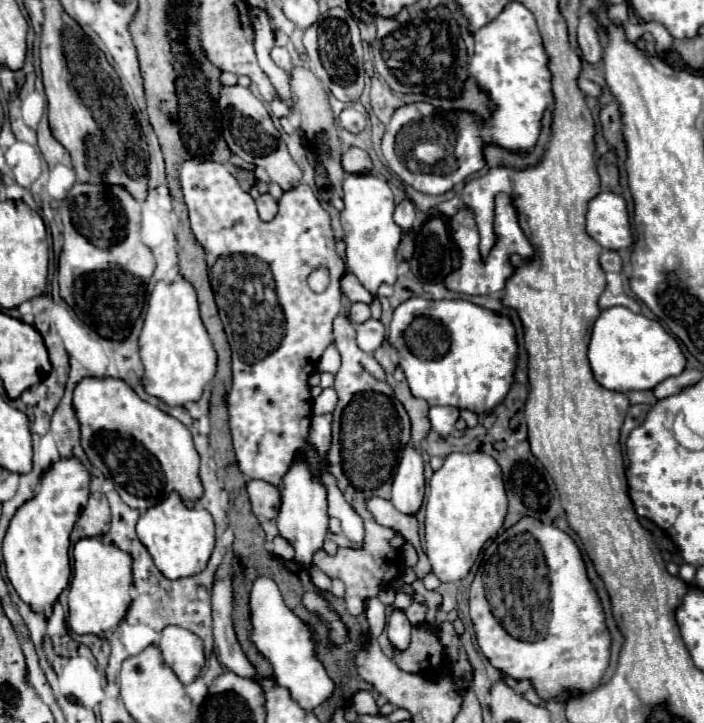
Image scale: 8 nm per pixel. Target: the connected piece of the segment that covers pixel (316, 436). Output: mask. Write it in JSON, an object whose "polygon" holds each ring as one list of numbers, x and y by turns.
{"polygon":[[313,415,311,417,311,443,323,457,331,443,331,423,325,415]]}

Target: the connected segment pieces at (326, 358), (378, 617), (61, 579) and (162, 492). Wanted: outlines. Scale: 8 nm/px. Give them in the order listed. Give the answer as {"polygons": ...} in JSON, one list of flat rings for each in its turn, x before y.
{"polygons":[[[333,343,325,349,325,353,321,355,318,363,318,370,322,372,329,372,333,375,337,373,340,368,341,357,339,351]],[[377,597,370,598,367,601,365,615,367,615,367,621,369,621,369,635,373,639,377,639,381,635,381,631,385,629,385,625,387,625,385,605]],[[77,457,55,461,41,477,35,497,25,501,17,509,7,527,3,539,3,559,7,567,7,577,19,597,27,605,31,605,31,609,43,613,45,617,51,613,59,593,69,585,69,535,81,515,81,509,87,505,89,485,91,473]],[[89,377,83,379,73,393,73,407,81,423,81,445,89,457,89,461,101,469,101,473,115,483,115,491,121,499,137,509,147,511,161,503,171,491,177,491,183,503,191,509,203,497,203,483,199,477,199,453,193,445,191,431,181,423,175,421,171,415,163,413,161,409,153,407,151,403,143,401,125,381,113,377]]]}

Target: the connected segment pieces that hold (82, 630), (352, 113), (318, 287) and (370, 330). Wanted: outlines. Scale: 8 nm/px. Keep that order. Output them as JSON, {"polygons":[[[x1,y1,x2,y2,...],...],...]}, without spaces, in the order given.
{"polygons":[[[87,537,75,543,73,561,75,567,69,587,68,627,77,635,103,635,121,623,131,603,131,557,115,545,105,545,99,537]],[[347,107,339,113,339,123,343,129,347,129,349,133,361,133,365,123,367,123,367,117,365,113,353,109,353,107]],[[317,267,317,269,311,271,311,275,308,277,309,287,313,289,315,293,321,293,321,291,327,289,327,287,325,287,327,279,329,279,329,271,327,271,325,267]],[[367,319,365,323,355,325,355,331,357,331,357,345,365,353,373,353,385,339,385,327,377,319]]]}

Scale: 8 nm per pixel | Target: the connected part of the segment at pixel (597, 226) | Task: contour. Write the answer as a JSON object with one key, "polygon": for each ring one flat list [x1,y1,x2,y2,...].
{"polygon":[[599,193,589,201,587,233,605,249,625,249,633,243,627,205,617,193]]}

